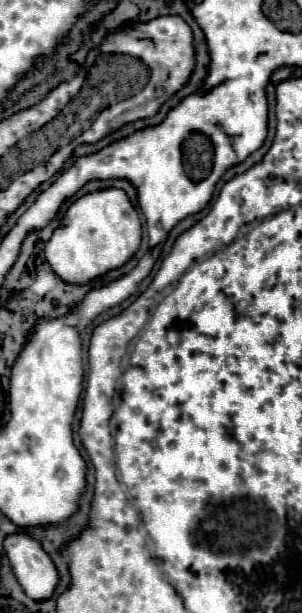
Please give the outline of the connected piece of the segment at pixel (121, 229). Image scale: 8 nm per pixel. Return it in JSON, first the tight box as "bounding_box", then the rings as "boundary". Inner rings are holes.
{"bounding_box":[45,187,141,283],"boundary":[[[117,187],[99,189],[75,199],[51,239],[45,243],[45,257],[51,269],[69,283],[87,283],[113,267],[121,267],[139,249],[141,221],[127,193]]]}

